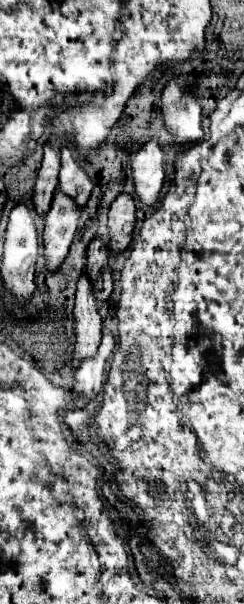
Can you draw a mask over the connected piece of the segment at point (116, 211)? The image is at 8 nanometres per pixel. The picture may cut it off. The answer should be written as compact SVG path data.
M120 194L112 206L110 206L110 214L108 214L108 230L110 230L110 244L108 248L112 252L122 252L128 248L130 240L132 240L132 232L134 232L134 218L136 206L132 196L128 194Z

